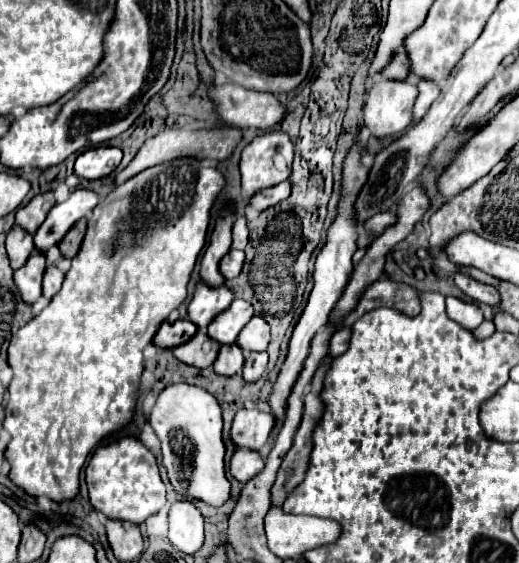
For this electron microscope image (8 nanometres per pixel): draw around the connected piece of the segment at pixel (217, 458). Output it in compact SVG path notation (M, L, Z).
M172 383L166 385L154 411L146 417L162 441L162 465L168 471L168 481L184 501L202 501L210 507L222 507L230 499L230 481L224 473L224 439L222 439L222 409L218 399L196 385Z

